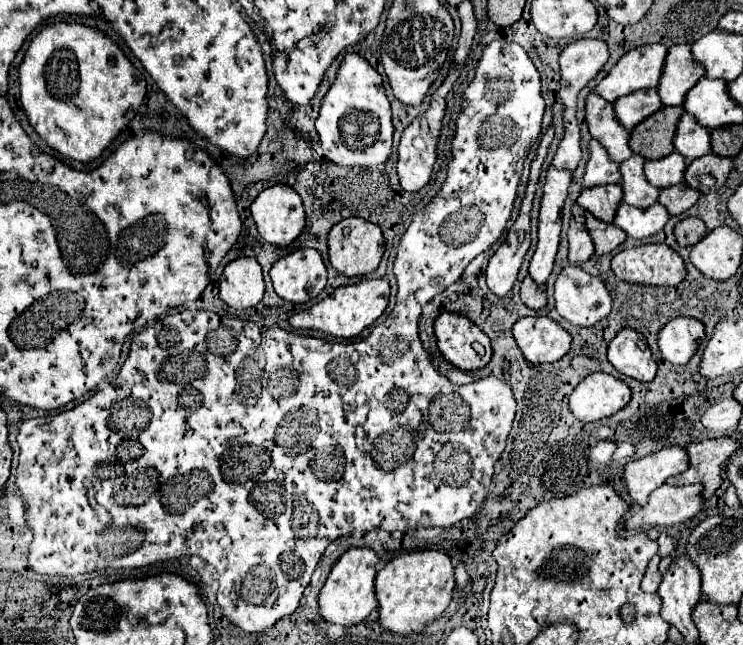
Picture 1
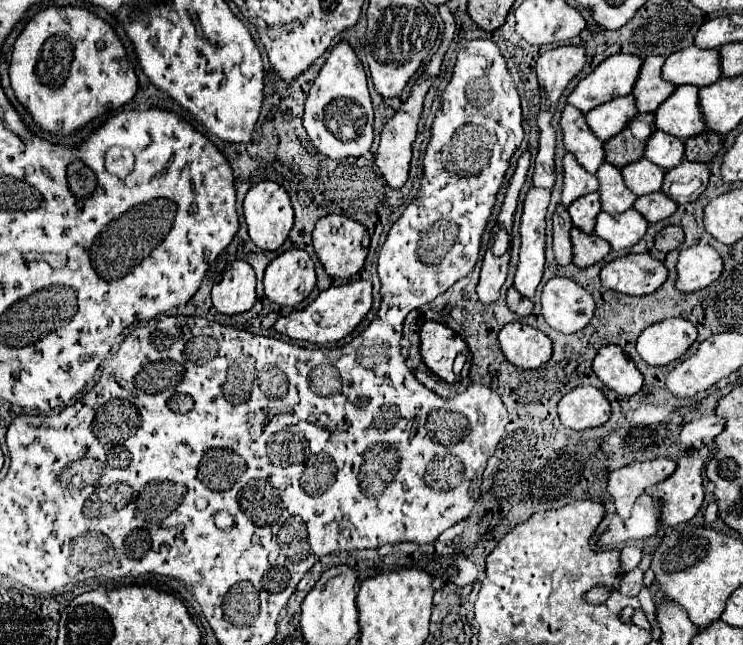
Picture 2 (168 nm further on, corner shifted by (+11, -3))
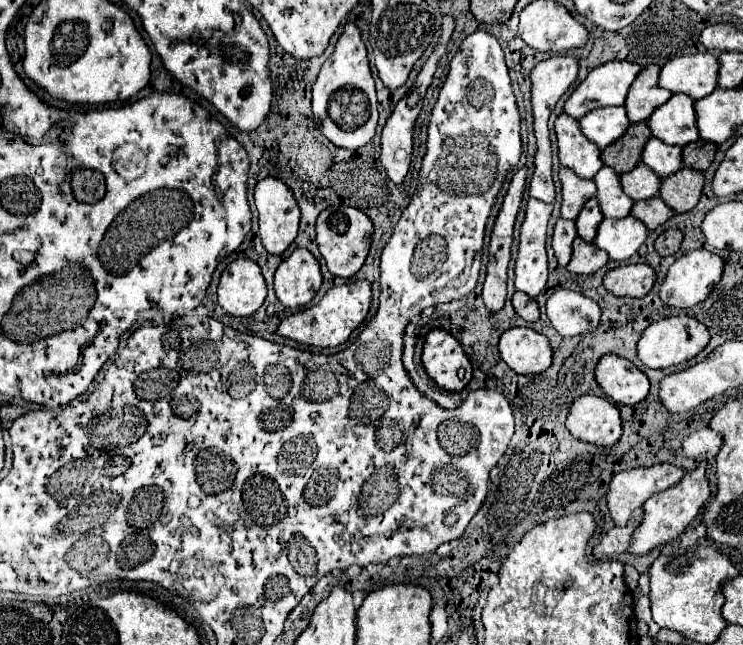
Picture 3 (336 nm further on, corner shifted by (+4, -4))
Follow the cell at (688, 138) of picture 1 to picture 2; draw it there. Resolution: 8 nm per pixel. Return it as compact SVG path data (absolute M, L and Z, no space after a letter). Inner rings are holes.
M655 131L645 145L645 153L643 157L653 161L655 165L659 165L661 169L669 171L675 165L679 165L679 161L683 161L683 141L677 137L671 137L663 131Z

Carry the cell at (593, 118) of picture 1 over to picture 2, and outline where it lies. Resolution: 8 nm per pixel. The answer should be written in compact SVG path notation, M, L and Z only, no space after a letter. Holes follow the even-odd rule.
M565 105L559 125L563 131L565 151L573 153L585 171L595 173L599 165L605 161L605 151L603 151L603 143L597 137L593 137L593 131L589 131L585 123L585 115L579 109Z

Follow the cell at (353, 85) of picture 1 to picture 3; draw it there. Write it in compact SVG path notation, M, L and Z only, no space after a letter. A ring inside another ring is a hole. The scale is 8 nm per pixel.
M346 24L342 36L336 42L334 54L324 62L318 80L312 88L312 112L320 132L338 148L358 150L366 146L378 124L374 78L368 66L368 54L360 40L360 32L354 24Z

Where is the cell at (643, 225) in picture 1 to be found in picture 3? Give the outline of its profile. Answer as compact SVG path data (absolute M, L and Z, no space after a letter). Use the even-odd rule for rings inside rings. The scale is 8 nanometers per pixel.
M604 218L598 226L598 234L594 244L608 252L612 260L628 260L648 238L648 228L632 218Z

